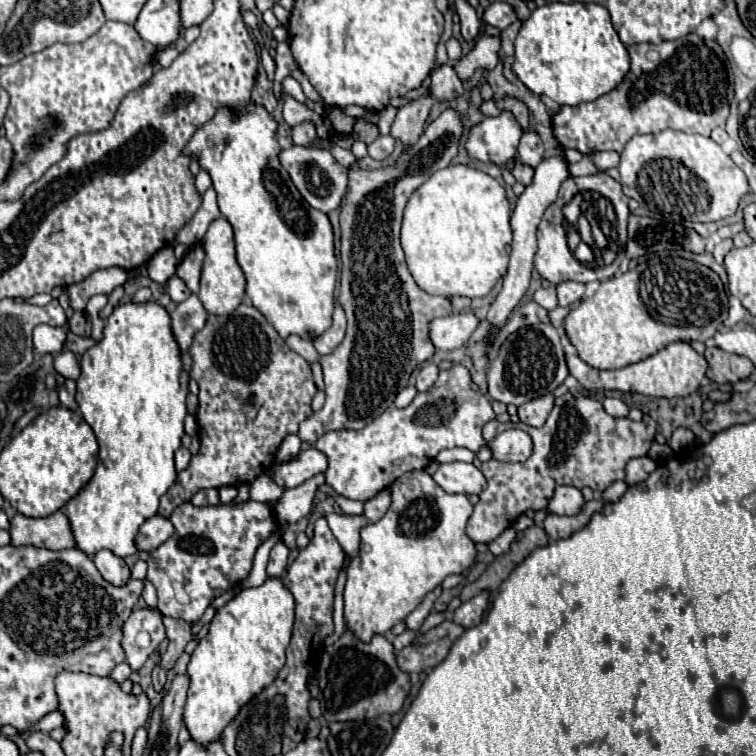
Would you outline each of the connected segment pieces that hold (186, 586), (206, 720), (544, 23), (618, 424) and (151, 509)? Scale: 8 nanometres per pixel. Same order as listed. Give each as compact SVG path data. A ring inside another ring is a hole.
M255 500L219 506L193 506L191 502L183 502L173 510L171 522L175 534L151 552L147 580L157 588L159 612L189 624L195 624L203 616L217 594L223 594L233 582L249 576L257 548L277 530L275 516L271 528L271 506Z
M269 578L259 588L241 590L231 602L217 610L209 626L209 634L199 640L199 646L191 654L191 662L187 668L191 684L187 692L183 722L191 734L191 740L199 742L201 746L219 742L225 726L237 716L237 710L241 710L241 706L245 706L245 702L249 702L253 694L259 694L265 686L269 686L269 682L273 682L273 678L285 664L285 648L289 646L293 628L293 610L293 596L279 578Z
M551 2L531 12L529 20L523 22L515 40L513 72L531 92L547 96L557 104L577 106L611 92L629 72L629 54L609 20L609 12L603 6L583 2Z
M583 396L583 398L575 398L573 402L565 404L565 406L555 406L549 420L545 422L545 426L541 428L533 428L533 426L523 426L519 424L519 428L523 428L525 432L531 434L533 438L533 454L525 464L507 464L507 462L497 462L497 460L489 460L483 462L481 472L487 478L487 488L479 494L479 502L473 508L473 514L467 522L467 536L473 542L485 542L489 544L491 540L495 540L505 528L509 528L511 524L517 522L517 518L525 512L525 510L545 510L555 486L565 484L565 486L575 486L575 488L591 488L595 492L595 496L599 496L611 482L615 480L623 480L625 478L625 464L631 458L639 458L645 456L651 448L651 442L655 438L657 432L657 424L653 420L653 428L647 428L645 420L633 422L629 418L613 418L605 412L603 404L595 398Z
M153 300L147 304L121 302L107 318L101 342L83 354L81 376L77 380L79 410L97 436L99 464L91 482L67 502L65 514L77 548L87 556L95 556L103 548L111 550L119 558L137 552L135 536L141 524L157 514L159 498L177 478L173 456L181 446L187 394L189 374L181 366L179 346L171 334L171 318L167 310Z

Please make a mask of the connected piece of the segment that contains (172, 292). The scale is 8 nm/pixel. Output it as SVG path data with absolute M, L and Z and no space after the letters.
M173 276L171 280L169 280L169 286L167 286L167 294L171 296L171 300L175 302L175 304L179 304L179 302L183 302L185 298L189 298L189 290L187 290L187 286L185 286L185 282L183 280L179 280L177 276Z

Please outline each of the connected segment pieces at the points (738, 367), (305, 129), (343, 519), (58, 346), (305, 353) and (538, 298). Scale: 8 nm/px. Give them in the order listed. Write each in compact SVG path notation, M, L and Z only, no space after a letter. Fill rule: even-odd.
M707 348L705 358L709 362L707 376L719 384L723 384L723 380L725 382L745 380L753 372L753 364L749 362L749 358L727 354L721 348Z
M301 122L297 126L293 126L293 142L301 144L301 146L313 146L313 138L315 138L315 124L313 122Z
M329 514L327 516L329 528L337 542L345 552L345 560L353 560L359 554L359 530L369 522L365 514L349 516L349 514Z
M39 324L33 330L33 350L35 354L57 354L63 350L67 340L67 328L55 328L49 324Z
M289 336L289 338L285 340L285 344L287 344L293 352L297 352L299 356L303 356L309 364L315 364L315 362L317 362L317 358L319 358L319 354L317 354L315 346L313 346L309 340L305 340L305 338Z
M555 286L551 288L539 288L535 292L535 302L547 310L553 310L557 308L557 292L555 292Z

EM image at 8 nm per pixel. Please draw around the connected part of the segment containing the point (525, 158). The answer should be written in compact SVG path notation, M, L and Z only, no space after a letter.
M523 132L519 148L517 148L517 162L537 168L537 162L541 160L543 160L543 144L539 136L533 132Z

